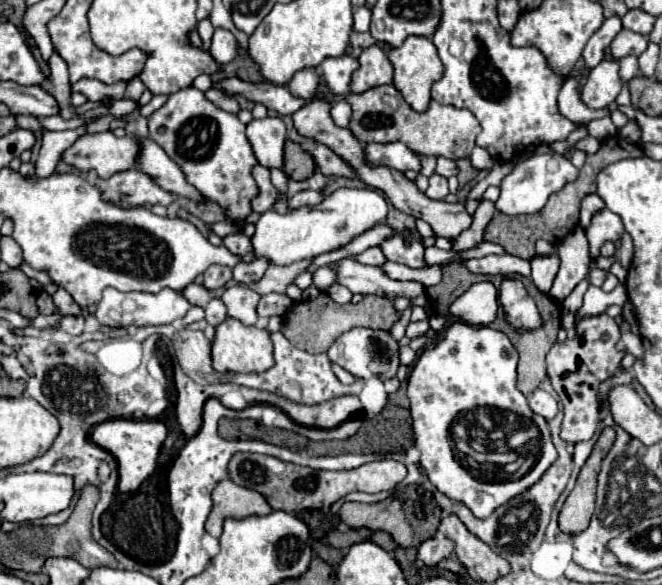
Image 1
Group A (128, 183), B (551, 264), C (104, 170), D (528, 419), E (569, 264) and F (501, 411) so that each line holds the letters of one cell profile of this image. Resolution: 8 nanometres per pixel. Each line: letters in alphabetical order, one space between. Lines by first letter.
A
B
C
D F
E

